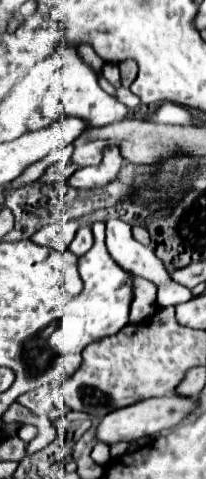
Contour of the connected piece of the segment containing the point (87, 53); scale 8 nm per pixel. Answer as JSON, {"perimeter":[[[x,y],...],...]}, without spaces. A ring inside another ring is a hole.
{"perimeter":[[[82,44],[80,48],[78,48],[78,52],[80,52],[80,56],[84,58],[84,62],[88,62],[96,72],[102,72],[102,66],[104,66],[104,60],[94,52],[94,48],[90,48],[90,46],[86,46],[86,44]]]}

